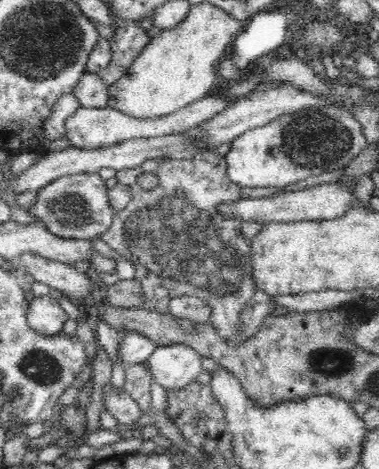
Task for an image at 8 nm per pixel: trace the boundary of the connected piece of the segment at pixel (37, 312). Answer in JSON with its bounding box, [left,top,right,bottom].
[26,294,70,337]

